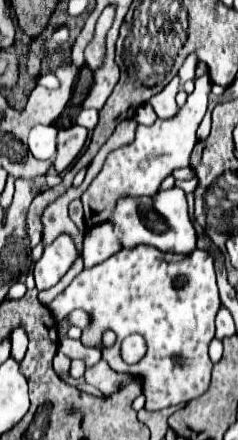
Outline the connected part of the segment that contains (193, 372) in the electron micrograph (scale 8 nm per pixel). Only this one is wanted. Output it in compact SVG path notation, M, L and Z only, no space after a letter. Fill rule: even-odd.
M137 246L131 250L121 250L107 258L105 262L83 270L67 288L61 292L51 304L51 314L55 320L61 320L75 308L81 308L91 314L91 326L83 330L81 342L85 346L99 348L103 330L111 328L117 334L117 342L111 348L101 348L103 360L109 362L109 366L117 372L129 372L129 374L141 374L143 376L143 394L147 396L145 408L147 410L161 410L173 404L180 404L201 396L211 382L211 370L213 363L208 354L209 342L215 337L215 314L221 306L217 284L213 278L213 256L207 250L193 250L187 256L171 256L169 260L159 256L159 250L153 246ZM129 334L141 334L147 342L147 352L143 360L137 364L125 364L119 348L121 342Z

